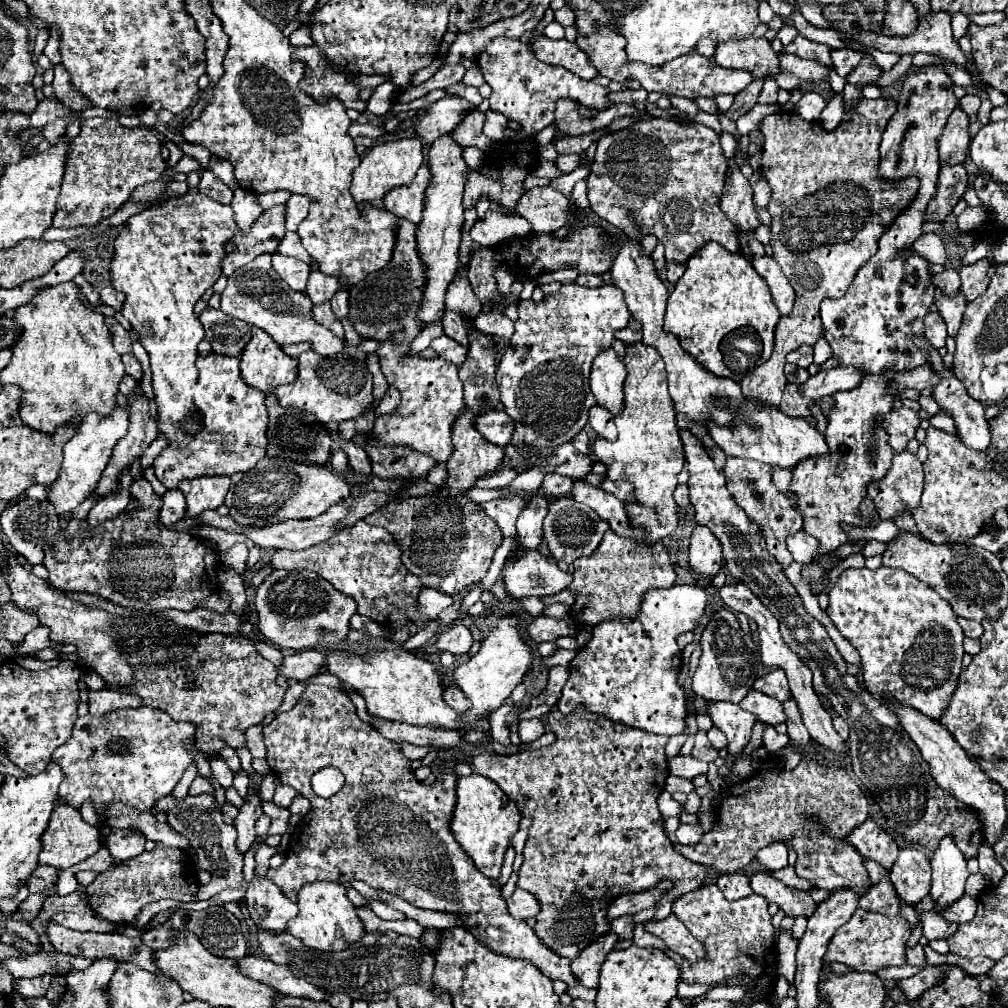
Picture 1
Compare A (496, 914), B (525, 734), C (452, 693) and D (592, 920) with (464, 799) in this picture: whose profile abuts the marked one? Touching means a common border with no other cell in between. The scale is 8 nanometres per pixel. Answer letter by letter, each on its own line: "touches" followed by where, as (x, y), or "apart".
A: touches (457, 841)
B: apart
C: apart
D: touches (502, 790)

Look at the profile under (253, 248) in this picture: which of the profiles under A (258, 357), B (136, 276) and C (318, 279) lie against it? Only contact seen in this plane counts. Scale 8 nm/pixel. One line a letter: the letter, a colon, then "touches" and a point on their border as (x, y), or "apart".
A: apart
B: touches (224, 252)
C: apart

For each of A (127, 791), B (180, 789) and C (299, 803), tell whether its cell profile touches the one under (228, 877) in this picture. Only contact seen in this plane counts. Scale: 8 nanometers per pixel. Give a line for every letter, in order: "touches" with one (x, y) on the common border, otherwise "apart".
A: touches (160, 799)
B: touches (179, 799)
C: apart

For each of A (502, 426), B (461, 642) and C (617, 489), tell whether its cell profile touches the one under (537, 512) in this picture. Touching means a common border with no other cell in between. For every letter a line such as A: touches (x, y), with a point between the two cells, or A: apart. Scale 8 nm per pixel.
A: apart
B: apart
C: apart

